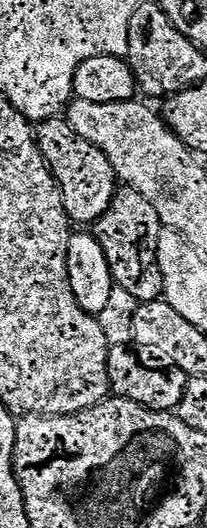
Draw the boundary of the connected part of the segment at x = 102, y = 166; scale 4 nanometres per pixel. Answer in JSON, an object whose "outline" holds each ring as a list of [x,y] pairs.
{"outline":[[[63,117],[52,118],[41,126],[37,125],[34,133],[36,144],[60,186],[69,219],[73,223],[99,222],[118,193],[118,179],[110,160],[106,160],[97,146],[92,146],[86,139],[77,136]]]}

